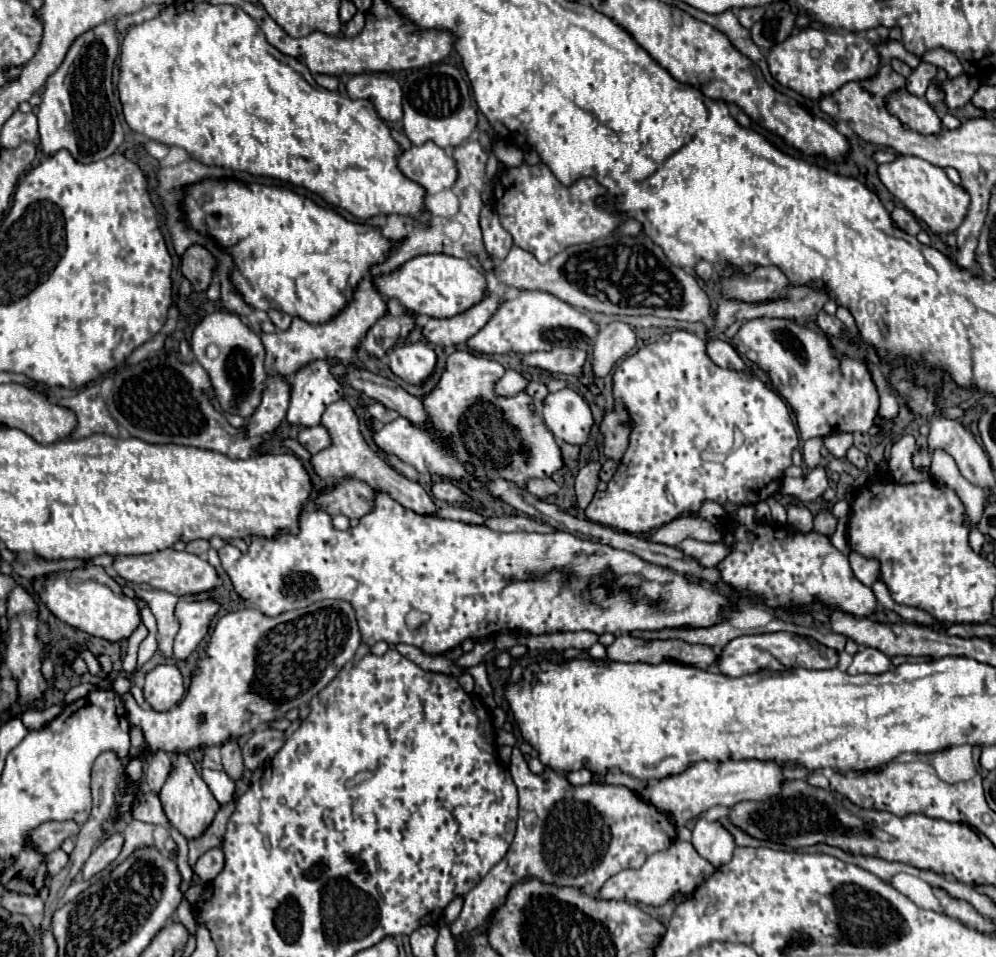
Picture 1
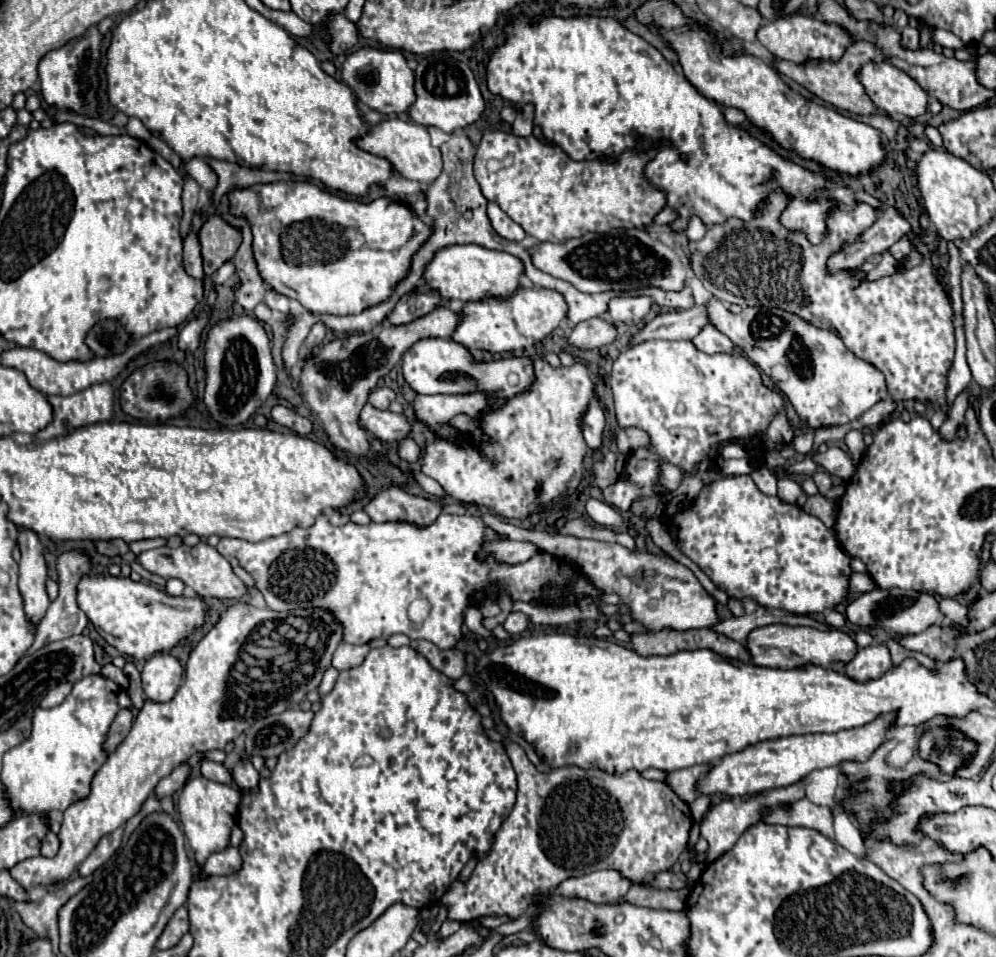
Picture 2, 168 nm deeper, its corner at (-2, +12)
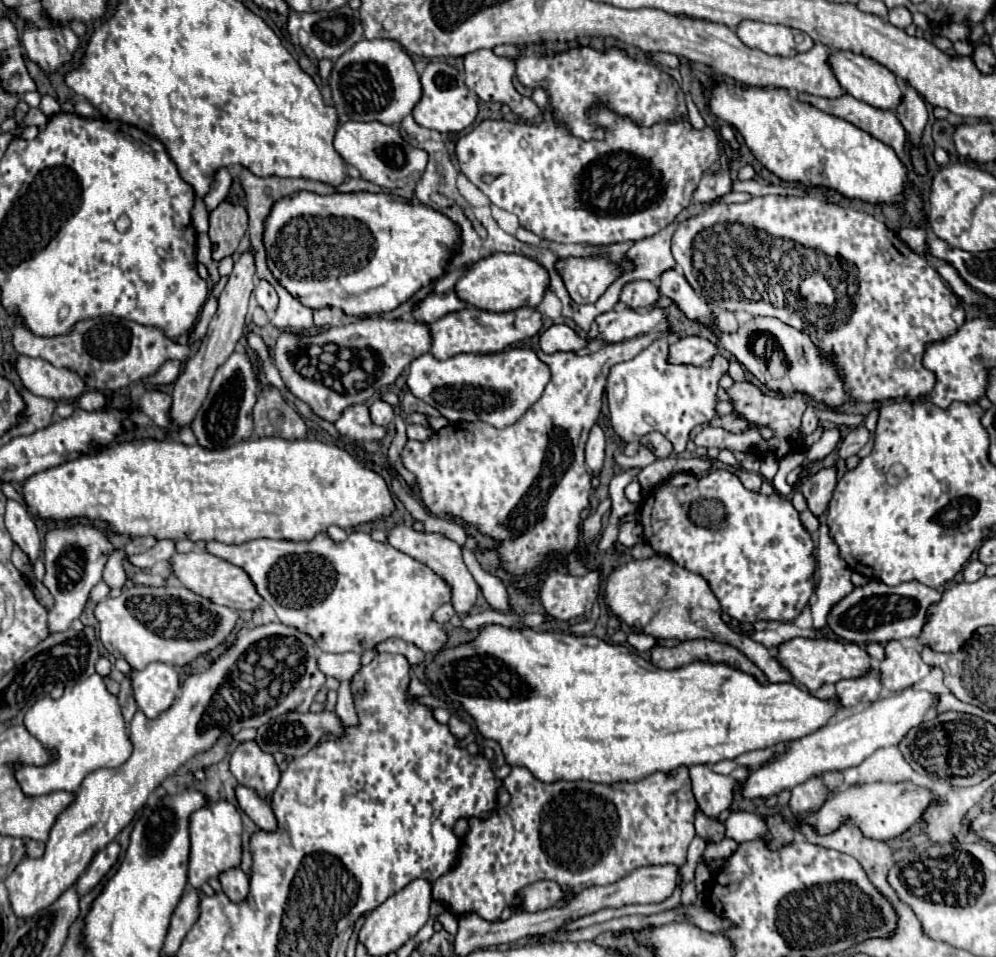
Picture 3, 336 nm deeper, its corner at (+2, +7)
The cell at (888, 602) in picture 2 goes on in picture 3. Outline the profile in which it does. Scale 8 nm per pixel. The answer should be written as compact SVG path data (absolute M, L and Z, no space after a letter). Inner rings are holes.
M870 581L864 587L852 589L846 597L842 597L828 613L828 627L842 639L852 641L856 645L882 643L886 645L892 639L918 637L922 625L926 623L926 609L930 603L938 601L940 593L932 587L926 587L918 581L908 581L900 585L886 585L878 581Z

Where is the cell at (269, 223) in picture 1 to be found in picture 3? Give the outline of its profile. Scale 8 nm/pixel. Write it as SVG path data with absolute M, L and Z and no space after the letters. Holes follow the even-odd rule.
M300 191L292 197L284 197L280 199L274 207L272 207L272 213L266 221L266 233L264 233L264 245L266 245L266 251L268 251L268 267L270 271L274 273L274 277L294 295L298 297L304 305L312 307L312 309L320 309L324 305L330 305L330 307L340 307L344 309L346 315L374 315L374 313L386 313L386 311L392 311L396 309L398 305L406 303L420 287L424 285L430 285L432 281L436 281L446 265L450 263L450 259L458 253L460 245L462 245L462 239L460 239L460 227L446 215L442 215L440 211L434 211L432 207L426 207L426 205L420 205L420 203L410 203L402 197L396 197L396 195L390 195L390 193L366 193L366 191L360 191L360 193L332 193L332 195L318 195L318 193L310 193L310 191Z

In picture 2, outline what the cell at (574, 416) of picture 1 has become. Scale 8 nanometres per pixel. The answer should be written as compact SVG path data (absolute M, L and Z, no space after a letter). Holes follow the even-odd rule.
M592 398L592 400L588 402L588 408L586 408L586 412L584 412L584 416L582 416L582 424L580 424L582 434L584 434L584 440L586 440L586 444L588 444L592 450L600 448L600 444L602 444L604 424L606 424L604 412L602 412L598 400Z

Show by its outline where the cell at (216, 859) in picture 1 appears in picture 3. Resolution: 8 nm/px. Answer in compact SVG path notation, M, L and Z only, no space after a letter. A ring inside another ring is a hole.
M230 869L230 871L222 873L220 875L220 883L222 883L222 889L224 889L226 897L232 903L240 903L242 899L246 899L246 895L250 891L248 877L244 875L242 869Z

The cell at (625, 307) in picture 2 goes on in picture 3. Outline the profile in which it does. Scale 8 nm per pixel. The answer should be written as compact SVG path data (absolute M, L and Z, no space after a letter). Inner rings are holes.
M632 281L622 289L620 301L626 303L632 309L648 309L652 307L660 297L658 287L652 281Z

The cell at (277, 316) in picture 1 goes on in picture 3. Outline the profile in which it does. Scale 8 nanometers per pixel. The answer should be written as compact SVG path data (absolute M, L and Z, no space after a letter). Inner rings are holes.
M260 279L260 281L258 281L254 295L256 295L258 305L260 305L264 311L272 311L272 309L278 307L278 293L276 293L276 289L274 289L266 279Z

